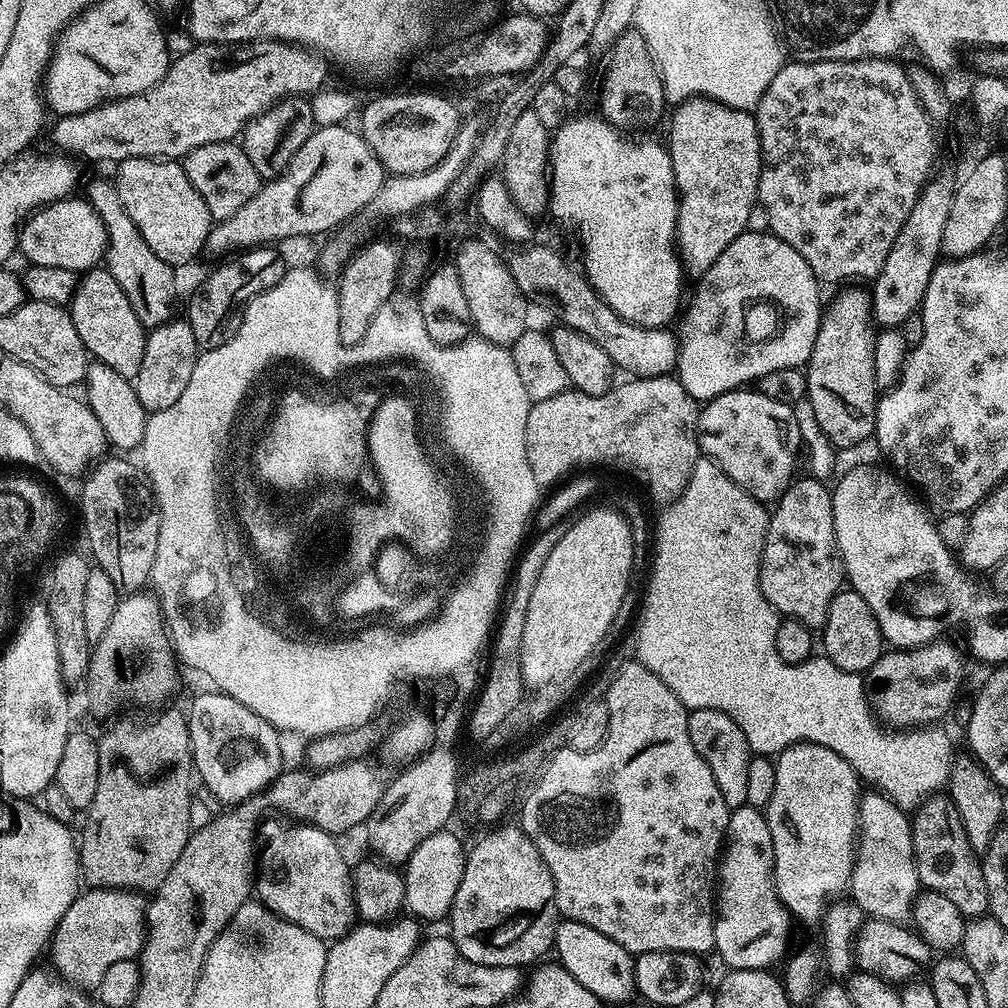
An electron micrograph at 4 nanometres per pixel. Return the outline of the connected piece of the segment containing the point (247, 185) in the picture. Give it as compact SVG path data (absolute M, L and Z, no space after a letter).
M231 140L198 146L198 150L190 150L190 154L183 157L182 163L186 178L190 178L190 186L202 194L202 202L206 202L206 210L210 210L216 222L230 218L230 214L246 206L246 202L258 194L262 183L258 170L254 170L250 158L246 158L244 147Z

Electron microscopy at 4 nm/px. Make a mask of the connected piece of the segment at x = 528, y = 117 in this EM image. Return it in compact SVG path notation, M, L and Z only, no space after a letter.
M523 112L513 124L508 124L510 138L502 161L502 179L518 210L529 218L540 216L550 204L550 130L542 126L538 114Z

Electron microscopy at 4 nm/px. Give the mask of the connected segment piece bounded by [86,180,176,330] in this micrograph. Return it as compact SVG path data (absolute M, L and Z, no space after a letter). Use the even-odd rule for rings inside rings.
M104 180L94 181L88 188L86 199L106 226L108 234L106 267L110 274L114 274L114 282L118 282L118 286L122 286L126 298L130 298L130 306L134 306L134 314L138 314L138 318L148 330L173 319L175 312L172 311L176 308L176 276L172 273L175 272L173 265L167 264L165 260L158 258L158 254L154 254L154 250L150 250L150 245L146 243L146 238L142 238L138 226L132 221L130 214L126 214L126 206L122 206L122 198L118 198L115 183L108 181L107 184Z

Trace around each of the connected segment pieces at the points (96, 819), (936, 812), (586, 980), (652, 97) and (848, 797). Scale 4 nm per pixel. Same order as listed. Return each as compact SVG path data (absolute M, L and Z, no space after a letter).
M183 711L164 712L157 720L144 724L141 728L112 728L98 740L98 790L94 790L94 802L86 810L88 821L84 824L84 833L78 836L78 851L80 853L80 875L85 885L94 888L120 888L130 892L141 894L155 893L162 886L166 874L174 870L174 862L186 850L186 842L194 831L192 824L192 792L188 787L194 784L194 765L192 763L192 751L190 750L190 738L188 737L188 722Z
M932 794L911 813L912 849L916 855L916 873L921 885L929 892L937 892L948 898L965 918L980 918L988 912L988 891L984 881L984 870L981 857L970 846L966 838L966 830L962 826L962 818L958 818L958 810L952 797L947 794Z
M561 919L557 923L554 956L573 978L582 982L586 990L590 990L590 994L594 994L609 1005L624 1004L636 992L634 978L636 962L633 953L618 946L614 938L606 938L606 934L598 934L598 930L582 922Z
M635 30L624 32L616 39L611 52L607 53L606 60L608 69L604 72L604 85L600 88L599 111L603 119L613 128L625 133L640 132L643 128L654 127L659 122L664 108L666 112L664 80L656 69L656 63L652 61L652 55L642 34Z
M792 744L775 757L774 763L774 798L770 798L766 809L770 838L774 838L772 879L778 898L797 921L816 922L821 919L826 901L843 893L840 891L845 891L852 879L854 845L858 840L858 795L862 786L850 762L826 746Z

